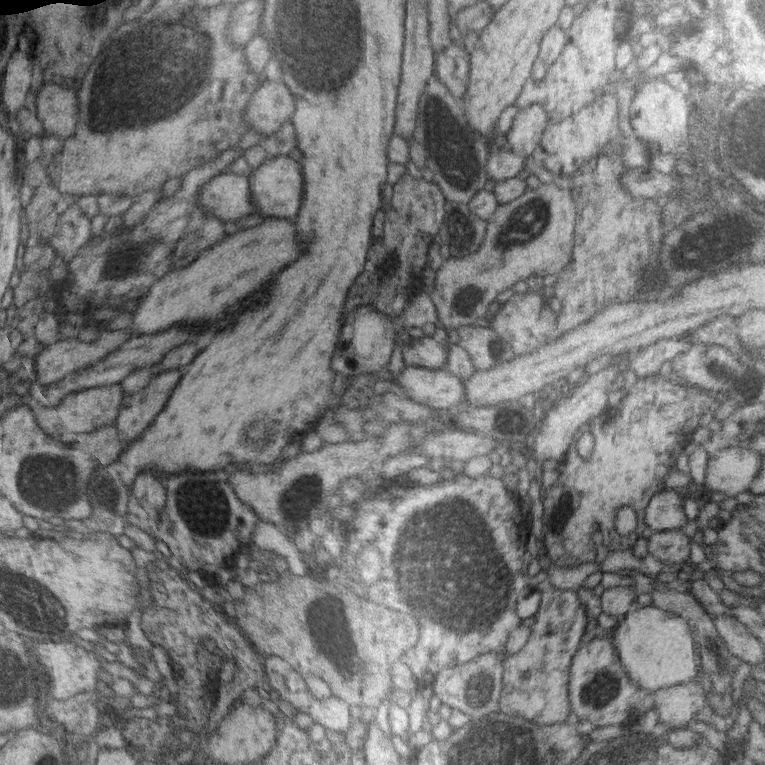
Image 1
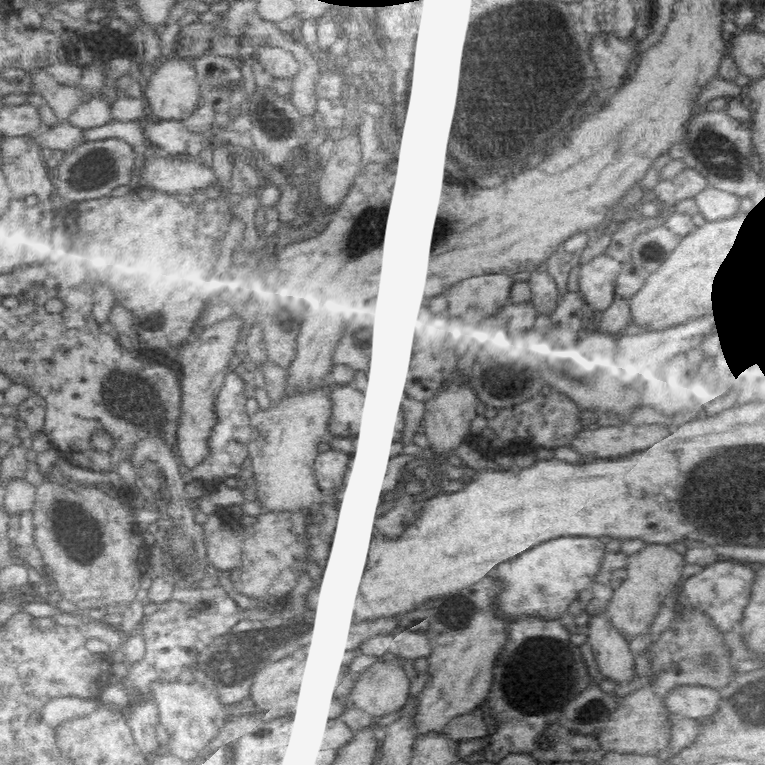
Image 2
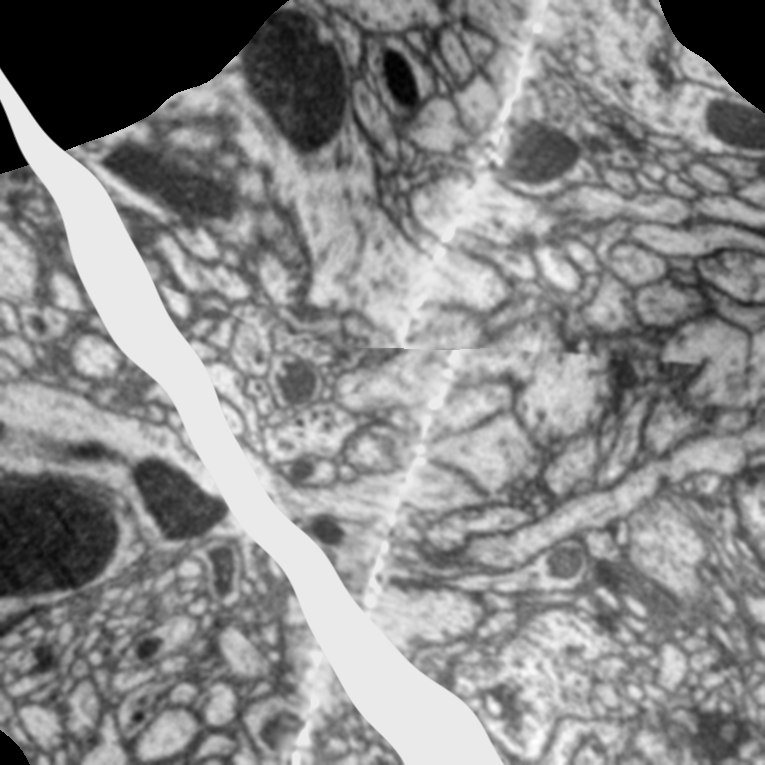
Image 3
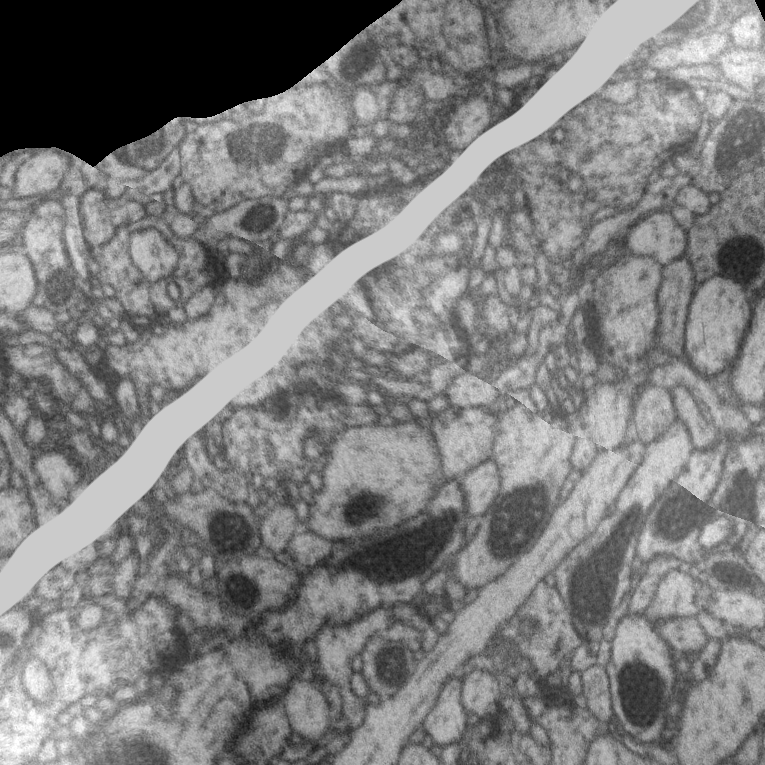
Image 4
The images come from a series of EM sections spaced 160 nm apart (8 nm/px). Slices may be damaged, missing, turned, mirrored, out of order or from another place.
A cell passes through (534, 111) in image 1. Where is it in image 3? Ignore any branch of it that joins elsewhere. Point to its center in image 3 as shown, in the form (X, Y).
(95, 358)

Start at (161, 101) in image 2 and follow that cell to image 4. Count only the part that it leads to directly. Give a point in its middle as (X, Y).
(6, 519)

